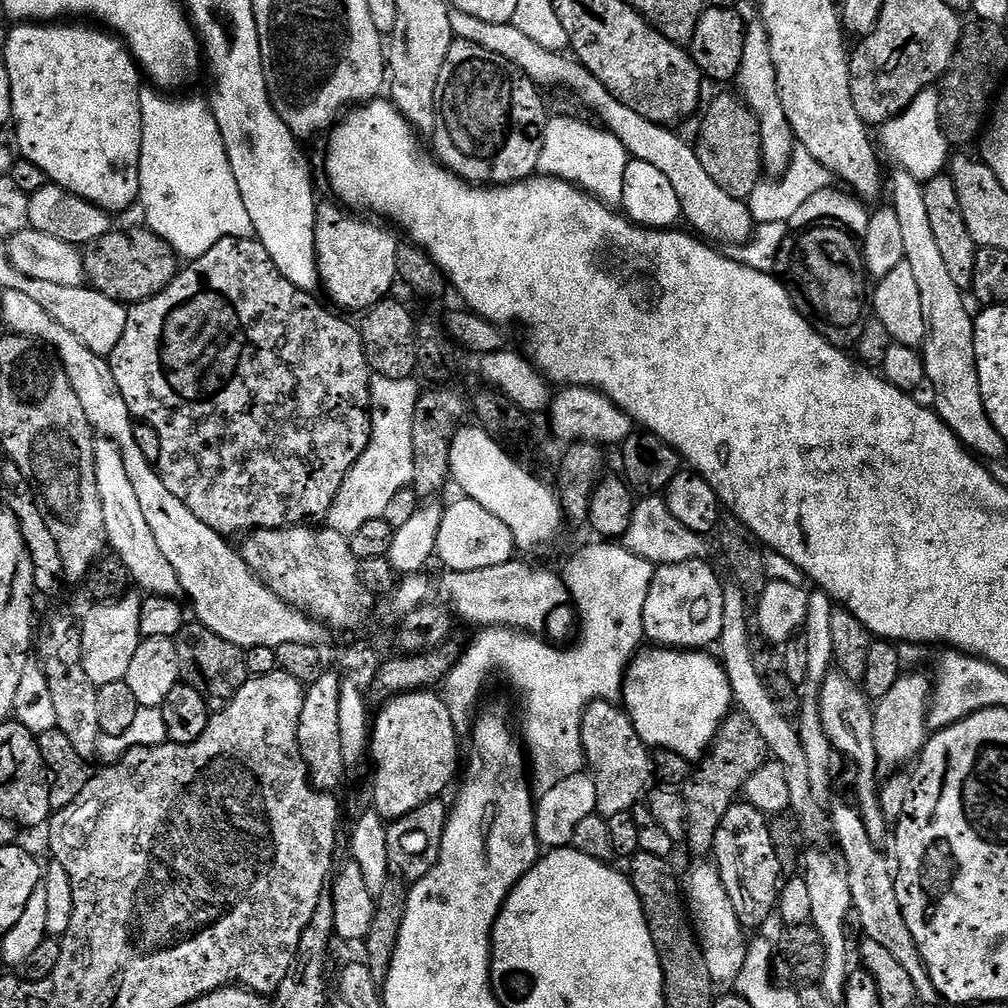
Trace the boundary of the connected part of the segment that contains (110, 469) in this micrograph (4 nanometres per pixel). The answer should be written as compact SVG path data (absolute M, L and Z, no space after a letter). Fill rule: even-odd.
M103 438L95 441L96 445L96 477L98 478L98 494L102 498L102 518L106 526L108 543L111 551L124 563L124 569L129 577L140 588L145 588L145 593L153 596L170 596L173 598L181 595L178 574L170 562L158 550L158 542L154 542L154 534L150 532L150 525L142 514L142 505L134 495L134 486L130 486L130 478L126 475L126 466L122 462L122 454L112 440Z

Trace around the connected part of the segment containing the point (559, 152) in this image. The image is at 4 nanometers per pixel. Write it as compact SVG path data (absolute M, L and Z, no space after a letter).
M553 115L546 126L538 169L545 176L565 180L609 206L623 205L622 182L626 182L628 152L613 132L583 124L572 116Z

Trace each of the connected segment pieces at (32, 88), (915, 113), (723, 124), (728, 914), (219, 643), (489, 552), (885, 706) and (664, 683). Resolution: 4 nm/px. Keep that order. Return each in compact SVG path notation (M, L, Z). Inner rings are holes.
M20 22L8 34L8 40L2 45L2 62L6 70L10 70L10 90L12 91L12 120L16 124L16 144L20 147L19 155L23 159L34 162L48 176L51 183L62 186L78 198L86 198L90 203L98 205L109 214L124 212L131 204L137 203L140 194L140 139L142 138L142 110L140 94L142 91L142 72L128 45L115 34L109 34L96 26L83 28L80 22Z
M930 87L922 94L918 94L918 98L910 102L910 106L902 115L895 116L879 129L879 147L883 151L884 148L888 151L889 158L896 163L895 167L899 171L909 172L915 180L921 182L941 175L950 164L950 145L940 125L939 101L939 91L935 87Z
M739 95L716 96L712 105L702 112L704 121L700 124L700 141L695 141L694 147L702 166L706 166L706 174L730 194L730 198L747 201L748 196L758 186L764 172L764 155L760 141L760 127L756 115L749 110L748 105Z
M715 863L696 864L688 872L686 880L686 907L692 927L700 941L700 949L706 958L706 970L710 970L713 985L735 985L738 974L742 974L742 962L746 962L749 941L744 940L745 929L740 927L740 919L726 894L720 872Z
M199 622L185 623L184 629L176 635L175 641L183 683L198 690L209 701L231 700L235 692L250 678L245 649L226 642L226 638L218 638L218 634L206 630L206 626Z
M459 498L452 505L444 508L442 526L438 530L436 556L450 572L469 572L470 570L486 570L486 566L502 566L502 562L513 559L517 551L512 531L506 522L490 514L478 502L467 498Z
M905 671L894 682L890 694L886 694L875 705L874 746L877 750L879 767L886 770L900 770L907 760L915 761L928 742L928 706L932 698L933 681L920 672Z
M648 646L643 649L628 665L624 674L624 686L622 689L622 707L632 719L634 730L642 738L642 742L651 746L653 749L665 748L674 754L678 754L682 759L689 762L696 762L701 759L711 749L720 728L724 724L724 719L729 716L734 708L734 697L732 686L728 681L728 674L724 669L723 663L715 655L707 656L709 653L704 650L681 650L678 648L661 648L659 646Z

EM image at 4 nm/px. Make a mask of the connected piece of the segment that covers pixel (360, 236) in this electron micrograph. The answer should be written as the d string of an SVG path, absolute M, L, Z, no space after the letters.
M320 202L316 206L316 265L320 271L320 288L337 304L337 306L335 305L337 309L345 308L345 310L340 310L345 313L363 314L369 308L389 299L393 295L392 287L397 287L398 237L391 232L391 230L393 231L391 227L385 226L383 223L380 223L381 225L367 224L364 221L367 219L353 214L339 203L331 203Z

